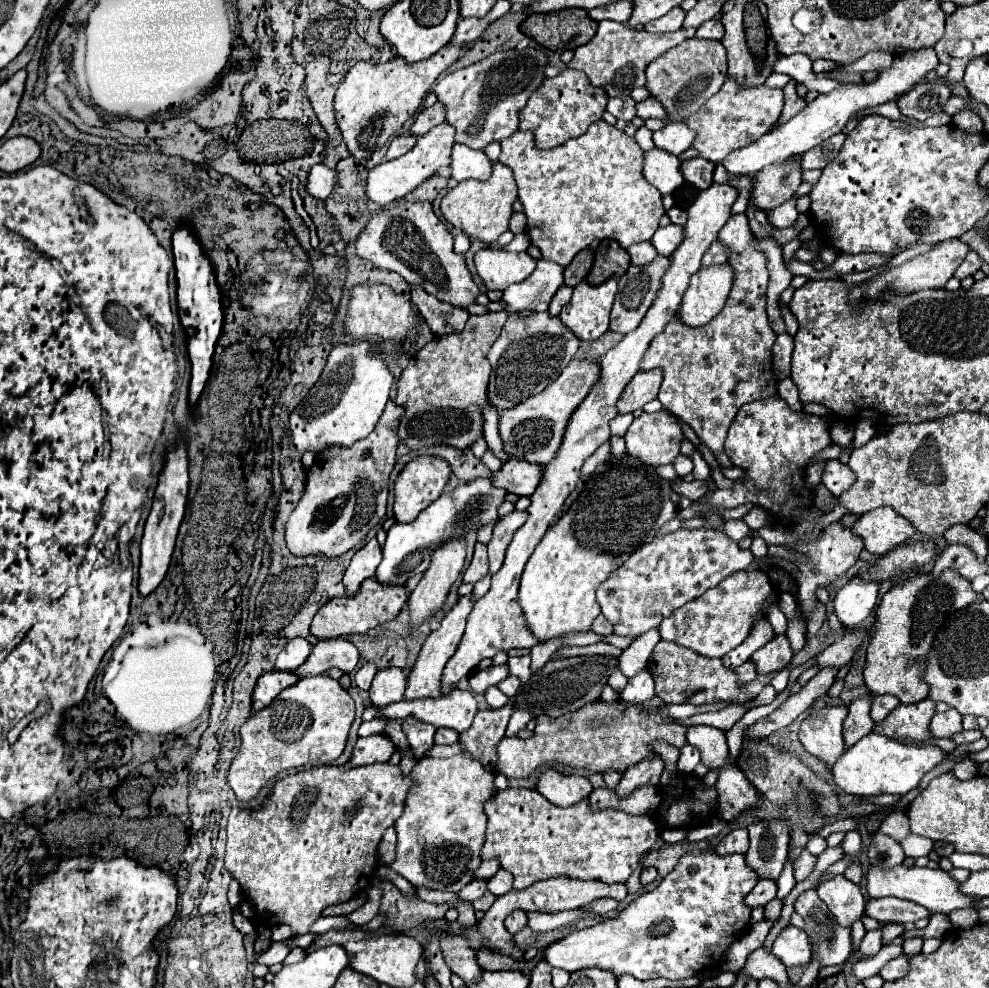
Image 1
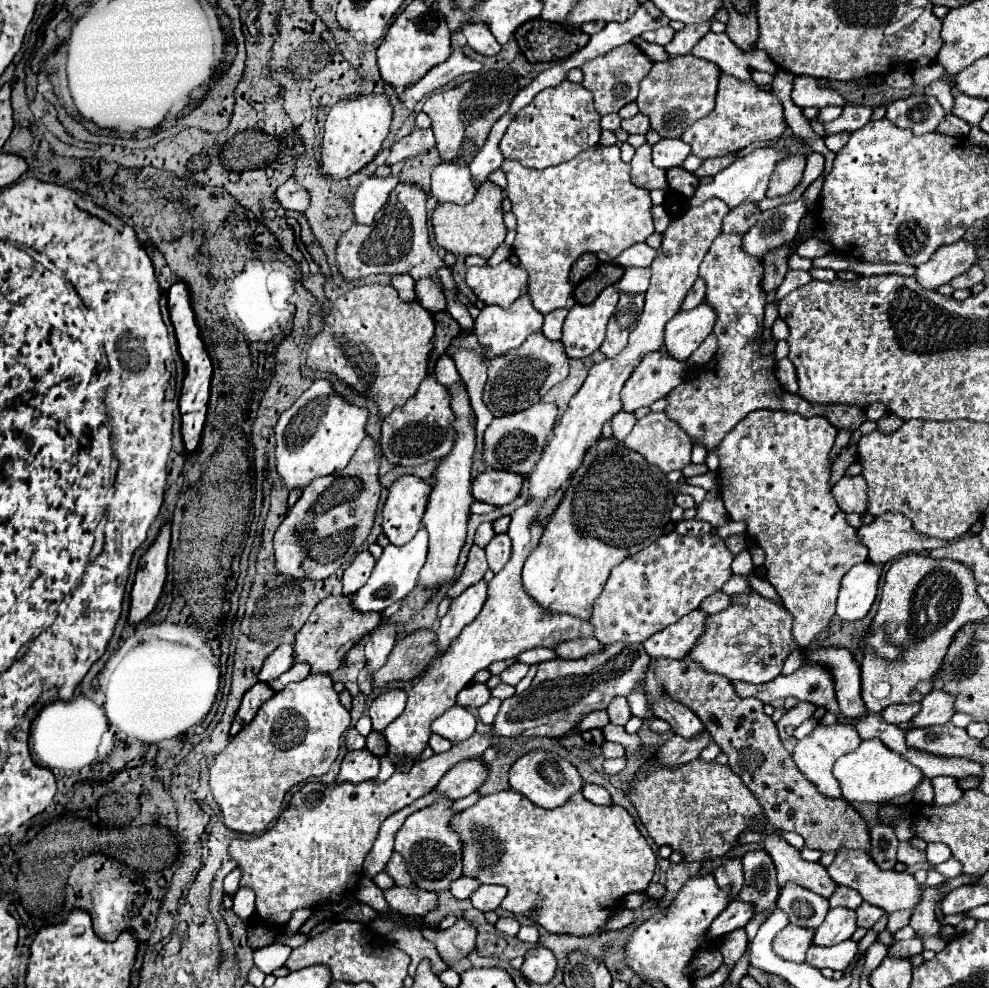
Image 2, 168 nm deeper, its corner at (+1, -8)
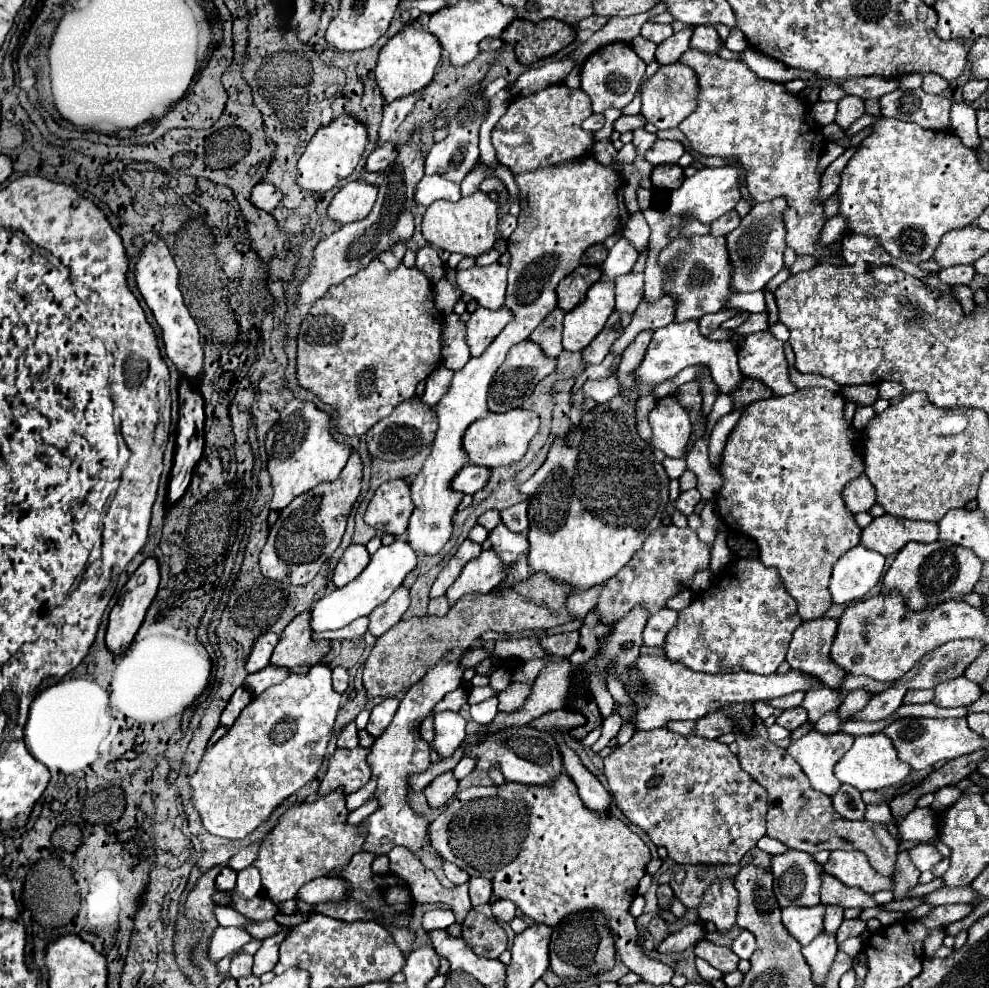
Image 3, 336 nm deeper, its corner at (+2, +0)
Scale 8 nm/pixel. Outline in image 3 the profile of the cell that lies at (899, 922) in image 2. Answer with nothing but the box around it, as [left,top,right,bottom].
[895,850,919,900]

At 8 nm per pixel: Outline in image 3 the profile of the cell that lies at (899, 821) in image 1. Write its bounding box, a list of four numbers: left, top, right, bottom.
[911,844,943,872]

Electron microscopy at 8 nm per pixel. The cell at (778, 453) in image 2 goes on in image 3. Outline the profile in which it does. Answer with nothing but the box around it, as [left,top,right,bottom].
[715,388,865,620]

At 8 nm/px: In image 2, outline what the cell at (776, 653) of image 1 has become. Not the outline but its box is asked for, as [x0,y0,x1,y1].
[690,594,796,684]

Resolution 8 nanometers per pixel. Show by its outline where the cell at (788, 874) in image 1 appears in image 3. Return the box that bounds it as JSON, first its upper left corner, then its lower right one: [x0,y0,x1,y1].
[731,930,755,958]

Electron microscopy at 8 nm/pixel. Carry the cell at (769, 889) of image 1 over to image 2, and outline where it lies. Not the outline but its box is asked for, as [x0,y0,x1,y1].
[710,898,754,938]

